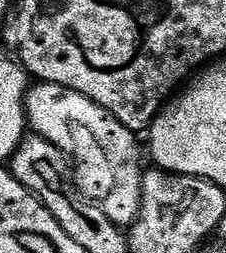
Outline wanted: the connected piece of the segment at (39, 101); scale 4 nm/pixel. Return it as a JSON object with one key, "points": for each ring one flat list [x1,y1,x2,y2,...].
{"points":[[35,82,27,89,27,122,30,131,37,136,43,136,53,146,57,146,68,161,75,163,73,183,79,190,80,196,94,200,99,209,110,218,114,224,130,226,139,216,139,207,143,197,143,156,139,153,136,133,130,132,113,114,109,114,97,102,85,98,77,90,69,90,65,86]]}

